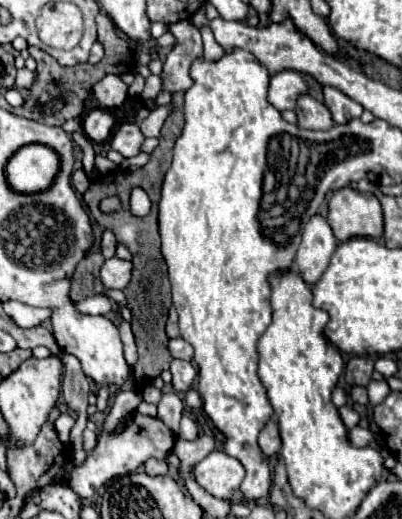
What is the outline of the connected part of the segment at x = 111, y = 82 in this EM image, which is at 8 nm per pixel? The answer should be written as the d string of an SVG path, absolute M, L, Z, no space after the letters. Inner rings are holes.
M105 75L93 85L93 93L103 109L115 109L123 105L127 97L127 85L117 75Z

